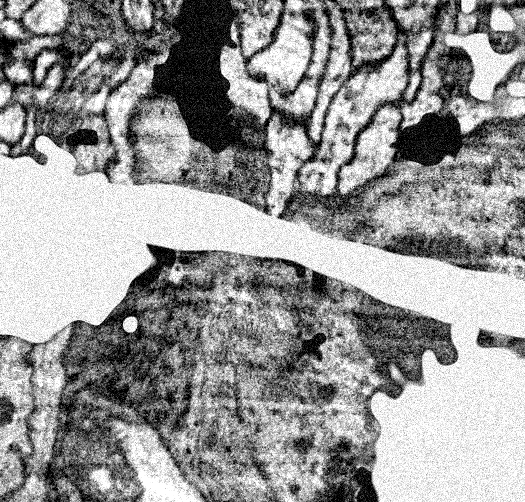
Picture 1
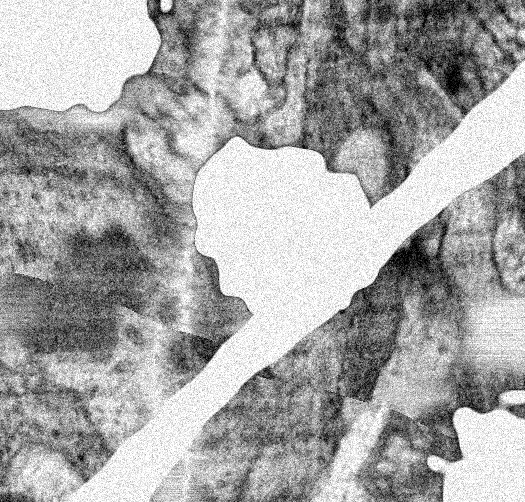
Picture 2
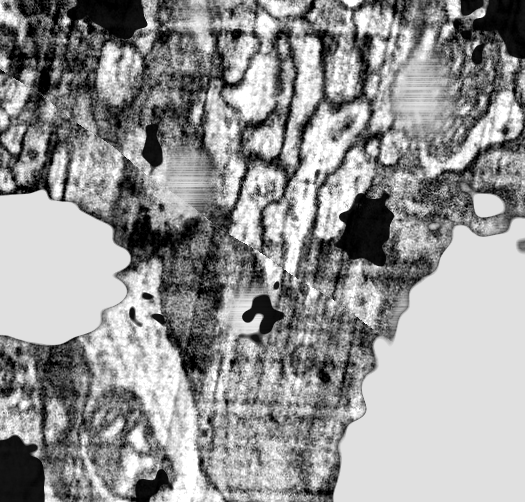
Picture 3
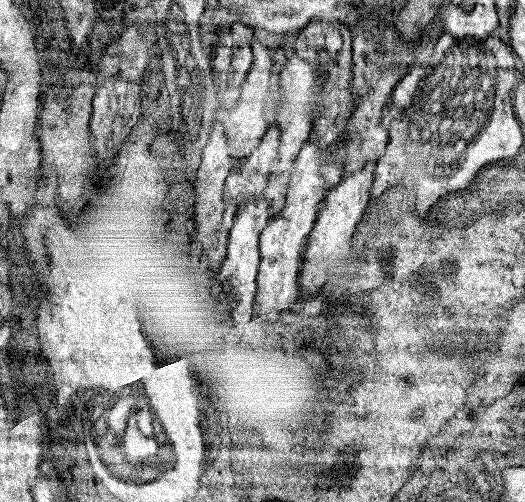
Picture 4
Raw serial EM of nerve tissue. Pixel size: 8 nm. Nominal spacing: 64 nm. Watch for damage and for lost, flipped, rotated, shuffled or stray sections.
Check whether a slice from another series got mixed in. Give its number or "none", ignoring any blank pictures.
none

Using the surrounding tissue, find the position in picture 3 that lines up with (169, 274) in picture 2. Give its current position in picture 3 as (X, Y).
(346, 286)

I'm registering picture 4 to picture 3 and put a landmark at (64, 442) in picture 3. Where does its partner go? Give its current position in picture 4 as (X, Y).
(67, 427)

